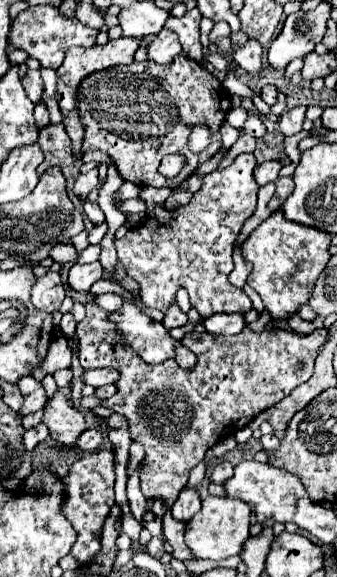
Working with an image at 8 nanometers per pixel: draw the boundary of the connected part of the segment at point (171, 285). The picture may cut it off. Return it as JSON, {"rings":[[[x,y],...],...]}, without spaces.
{"rings":[[[239,154],[227,168],[207,174],[201,190],[193,194],[193,200],[175,210],[159,206],[171,194],[170,188],[141,188],[137,198],[147,204],[147,220],[141,226],[131,228],[125,238],[115,240],[115,248],[127,274],[139,282],[145,306],[165,312],[175,302],[177,290],[185,288],[191,306],[201,318],[209,318],[217,312],[245,314],[253,308],[247,294],[231,286],[227,276],[233,270],[231,254],[235,238],[257,206],[259,184],[253,178],[255,166],[257,160],[253,154]]]}

